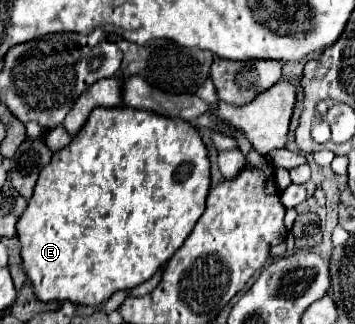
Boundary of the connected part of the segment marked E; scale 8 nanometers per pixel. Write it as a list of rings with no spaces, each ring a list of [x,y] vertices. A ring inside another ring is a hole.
[[[129,106],[95,108],[91,112],[87,124],[83,126],[83,130],[77,134],[77,138],[71,140],[71,144],[65,146],[63,150],[55,152],[49,166],[45,166],[41,170],[35,192],[29,200],[29,206],[25,208],[25,212],[21,214],[21,218],[17,222],[17,238],[21,242],[21,260],[23,260],[21,266],[23,266],[23,272],[27,274],[27,278],[31,280],[37,300],[41,300],[41,302],[69,300],[71,304],[97,306],[97,304],[109,300],[109,296],[113,292],[131,290],[133,286],[143,284],[171,258],[171,254],[179,246],[183,246],[185,238],[191,234],[193,226],[197,224],[197,220],[201,218],[201,214],[205,210],[207,194],[209,194],[209,156],[207,156],[207,148],[197,132],[197,128],[193,128],[189,122],[185,122],[181,118],[167,118],[167,116],[149,112],[149,110],[137,110],[137,108],[129,108]]]

